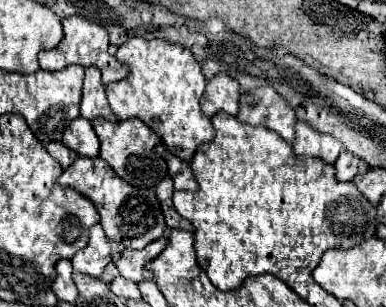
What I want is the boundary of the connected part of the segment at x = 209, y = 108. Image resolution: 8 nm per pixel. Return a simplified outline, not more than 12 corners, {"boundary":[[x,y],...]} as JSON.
{"boundary":[[215,75],[203,93],[201,111],[235,117],[239,83]]}

